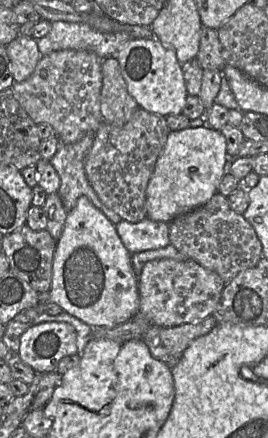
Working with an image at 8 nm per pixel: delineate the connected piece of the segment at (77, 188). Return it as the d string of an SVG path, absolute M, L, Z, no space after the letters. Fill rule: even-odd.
M86 138L78 145L60 143L57 152L49 160L61 180L57 194L67 212L74 208L79 197L87 196L116 225L123 219L100 201L88 180L85 154L90 148L91 138Z

